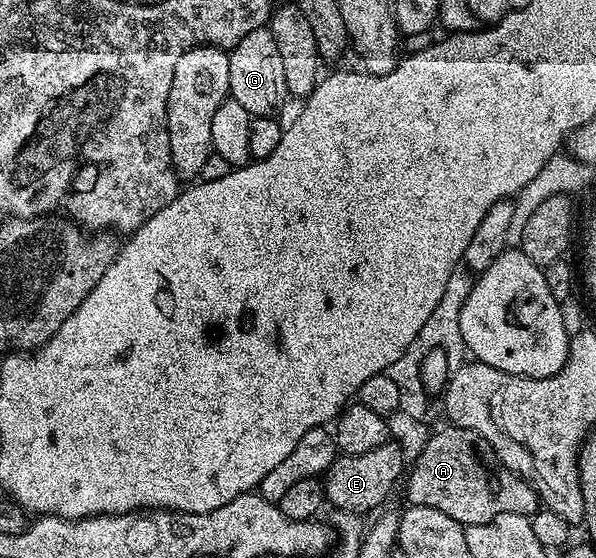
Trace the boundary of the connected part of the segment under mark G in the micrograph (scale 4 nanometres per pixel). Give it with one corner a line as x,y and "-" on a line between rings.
269,28
253,30
229,51
230,56
230,92
234,98
250,113
251,118
273,118
285,102
288,102
286,81
284,80
284,56
276,45
276,36

